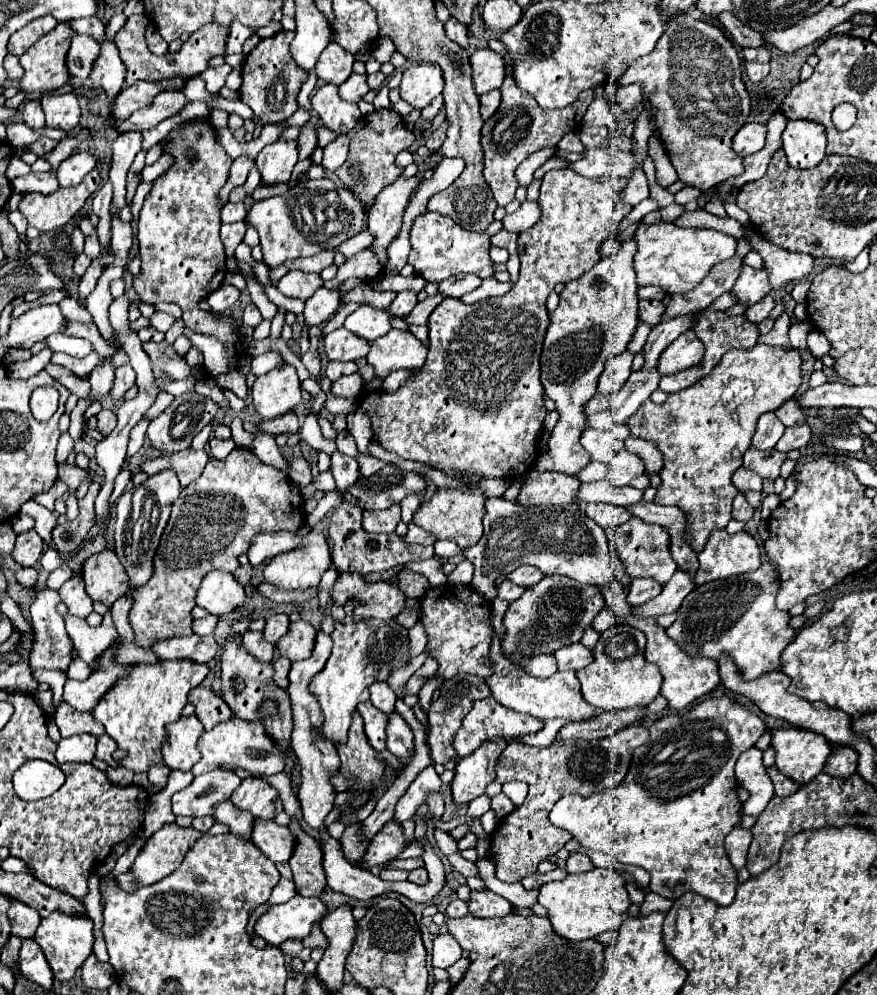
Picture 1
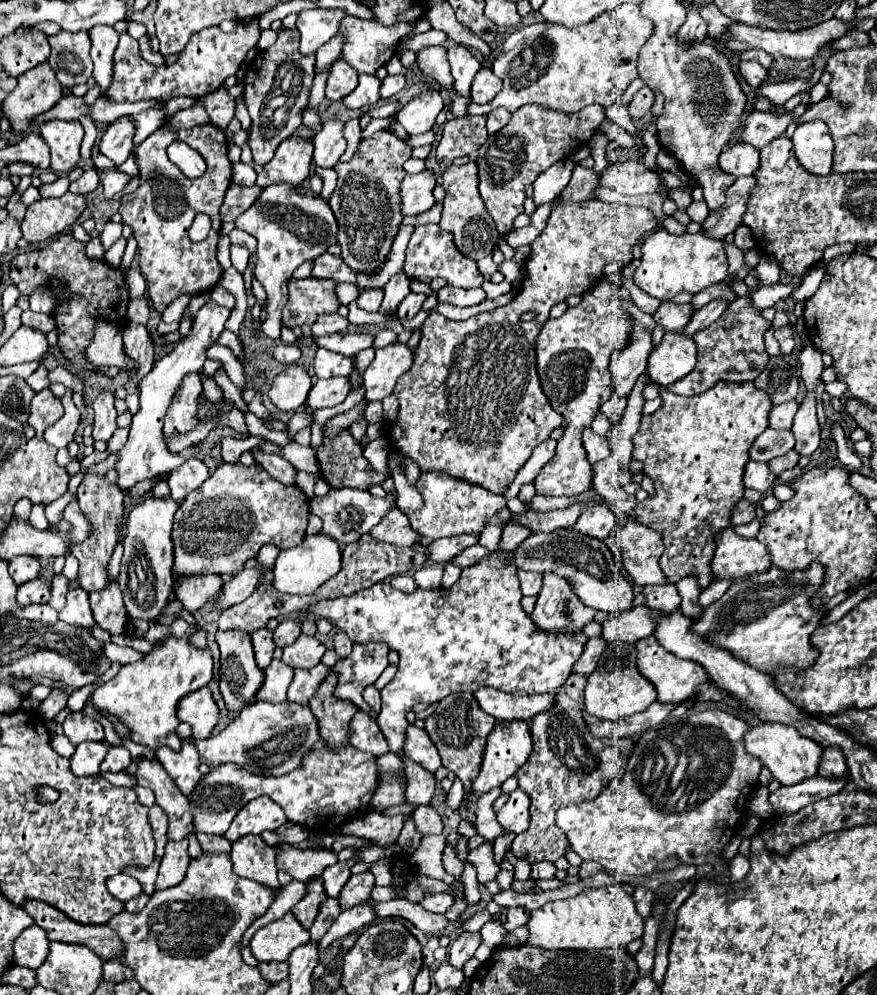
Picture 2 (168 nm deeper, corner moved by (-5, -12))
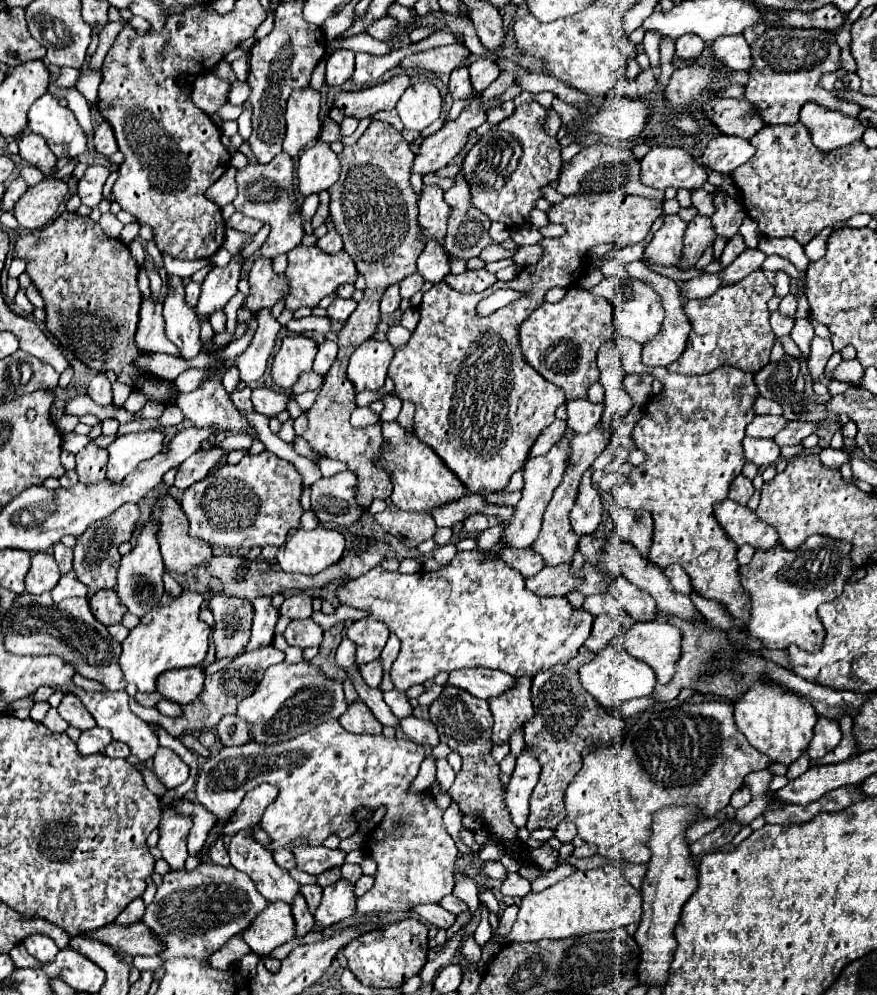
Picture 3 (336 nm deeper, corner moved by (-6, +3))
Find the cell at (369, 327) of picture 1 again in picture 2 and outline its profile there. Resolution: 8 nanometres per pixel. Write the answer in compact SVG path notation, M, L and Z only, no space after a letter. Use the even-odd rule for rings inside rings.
M329 334L329 336L319 336L311 340L319 346L319 348L329 348L331 352L339 352L343 356L355 356L357 352L371 348L373 344L373 336L369 334Z

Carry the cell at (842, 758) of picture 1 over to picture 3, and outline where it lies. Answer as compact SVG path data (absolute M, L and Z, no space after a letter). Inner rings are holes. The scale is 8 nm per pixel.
M818 719L816 729L814 729L814 739L812 745L808 747L808 755L810 759L822 759L826 753L830 753L842 739L842 731L840 725L836 721L828 721L828 719Z

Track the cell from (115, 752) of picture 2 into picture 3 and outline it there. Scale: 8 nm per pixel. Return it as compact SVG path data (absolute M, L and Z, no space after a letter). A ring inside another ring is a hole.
M112 741L112 743L106 747L106 755L108 755L108 757L128 757L128 755L130 755L130 747L128 747L126 743Z

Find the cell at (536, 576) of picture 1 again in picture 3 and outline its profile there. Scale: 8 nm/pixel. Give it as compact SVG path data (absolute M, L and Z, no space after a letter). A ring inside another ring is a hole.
M504 549L502 551L502 559L518 569L524 577L532 577L536 575L540 569L544 569L544 559L534 551L534 549Z

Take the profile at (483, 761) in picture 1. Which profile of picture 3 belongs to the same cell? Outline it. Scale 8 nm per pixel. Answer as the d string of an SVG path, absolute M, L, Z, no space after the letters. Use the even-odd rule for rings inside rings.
M530 677L516 679L516 687L506 691L502 697L494 697L490 711L494 717L492 745L508 743L516 729L520 729L528 719L532 719L532 699L530 699Z

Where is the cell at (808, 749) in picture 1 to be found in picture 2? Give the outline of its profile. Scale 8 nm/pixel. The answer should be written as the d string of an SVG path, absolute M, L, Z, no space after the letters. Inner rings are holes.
M761 722L753 728L749 728L743 736L745 750L759 758L765 768L771 770L773 778L781 782L781 786L793 786L799 784L805 778L811 778L817 774L819 760L821 760L821 746L815 744L815 740L799 736L799 732L793 726L777 724L777 722Z

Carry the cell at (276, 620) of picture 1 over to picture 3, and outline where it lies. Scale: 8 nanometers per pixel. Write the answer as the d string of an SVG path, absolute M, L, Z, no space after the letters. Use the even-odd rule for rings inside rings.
M304 593L300 595L292 595L288 597L282 607L280 607L280 615L294 621L294 619L308 619L312 615L312 599Z

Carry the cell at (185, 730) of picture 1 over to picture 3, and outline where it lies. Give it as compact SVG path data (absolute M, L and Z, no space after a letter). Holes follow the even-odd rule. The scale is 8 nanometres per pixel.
M160 747L154 757L154 773L166 789L174 789L190 777L190 767L172 749Z

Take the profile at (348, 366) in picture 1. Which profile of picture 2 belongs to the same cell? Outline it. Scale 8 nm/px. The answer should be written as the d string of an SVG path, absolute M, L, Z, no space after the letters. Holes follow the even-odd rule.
M327 378L327 380L317 380L307 396L305 406L319 410L319 408L331 408L337 406L345 400L349 394L351 384L347 384L347 378Z

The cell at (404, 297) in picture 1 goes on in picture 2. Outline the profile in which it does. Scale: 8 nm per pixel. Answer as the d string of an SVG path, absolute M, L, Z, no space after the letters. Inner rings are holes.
M411 292L401 304L399 304L399 308L397 308L397 316L401 318L401 320L411 320L419 310L421 310L421 304L425 302L425 294L415 294L415 292Z

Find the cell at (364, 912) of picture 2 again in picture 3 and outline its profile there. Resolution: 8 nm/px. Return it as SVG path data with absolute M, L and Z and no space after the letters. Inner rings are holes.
M326 721L316 729L294 737L292 741L278 743L274 747L248 743L238 747L220 749L214 757L208 757L198 775L196 783L196 799L204 805L204 801L214 801L220 797L232 797L232 791L248 791L248 787L256 787L260 783L276 785L278 797L268 807L260 825L270 835L272 843L266 847L270 851L278 847L294 847L292 841L300 835L308 837L308 845L320 845L330 833L338 833L341 837L350 837L356 831L356 823L352 821L352 813L356 807L366 805L376 809L378 805L386 805L388 813L382 823L372 831L368 839L368 853L378 861L378 871L374 875L374 887L358 897L356 913L390 913L390 911L408 911L414 903L438 903L444 895L452 893L454 887L454 863L456 863L456 845L454 839L446 833L442 823L442 811L436 807L434 797L428 793L408 795L408 785L418 775L418 767L424 761L422 745L416 745L408 739L386 739L384 735L354 735L348 733L340 721Z

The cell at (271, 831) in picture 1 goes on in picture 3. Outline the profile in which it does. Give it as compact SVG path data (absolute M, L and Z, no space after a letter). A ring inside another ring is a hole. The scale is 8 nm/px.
M300 845L294 849L296 867L310 875L320 875L330 867L338 867L344 863L346 853L342 849L328 849L324 845Z

